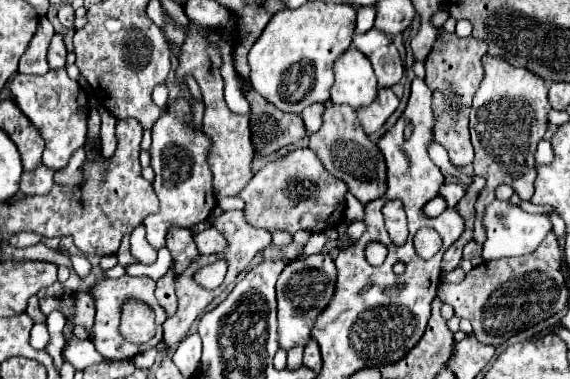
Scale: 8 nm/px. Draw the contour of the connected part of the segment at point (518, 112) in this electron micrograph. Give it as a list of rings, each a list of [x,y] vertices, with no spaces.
[[[484,55],[482,59],[486,67],[486,77],[474,95],[472,113],[470,113],[470,135],[474,145],[474,173],[486,177],[486,187],[478,195],[473,238],[479,244],[486,240],[486,230],[482,219],[486,205],[495,199],[498,185],[506,183],[512,189],[518,189],[520,199],[530,199],[534,195],[534,179],[536,169],[532,169],[532,151],[536,151],[538,141],[544,137],[548,121],[546,113],[552,109],[548,103],[548,83],[540,77],[530,75],[526,69],[518,69],[508,65],[502,59]]]

